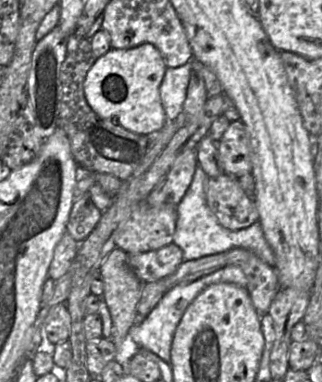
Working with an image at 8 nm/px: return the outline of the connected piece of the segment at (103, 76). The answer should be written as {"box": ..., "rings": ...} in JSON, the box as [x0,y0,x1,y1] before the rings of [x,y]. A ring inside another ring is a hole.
{"box":[86,44,167,135],"rings":[[[153,44],[111,49],[97,59],[86,76],[86,100],[101,118],[110,119],[131,132],[148,135],[159,131],[167,122],[160,97],[160,86],[167,68],[160,51]]]}

